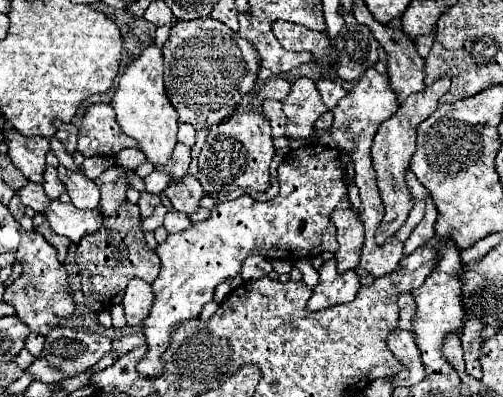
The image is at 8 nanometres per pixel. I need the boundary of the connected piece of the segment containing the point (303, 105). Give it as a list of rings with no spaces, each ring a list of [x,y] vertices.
[[[310,78],[294,80],[290,94],[288,94],[288,98],[286,98],[282,104],[284,104],[284,114],[286,114],[286,118],[288,118],[288,122],[286,122],[286,138],[292,138],[292,140],[306,138],[308,134],[312,134],[314,122],[320,118],[320,114],[324,114],[324,112],[328,110],[328,108],[324,106],[324,102],[322,102],[318,90],[316,90],[314,80],[310,80]]]

